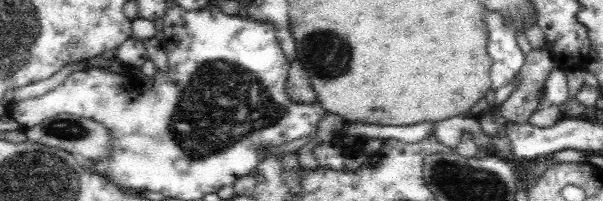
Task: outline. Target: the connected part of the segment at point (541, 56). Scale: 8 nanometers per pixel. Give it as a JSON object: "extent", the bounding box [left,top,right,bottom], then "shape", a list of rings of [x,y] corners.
{"extent":[497,48,555,124],"shape":[[[536,48],[525,54],[524,66],[518,73],[520,87],[502,100],[497,112],[517,124],[526,123],[530,114],[538,109],[539,89],[547,75],[555,68],[551,52],[544,48]]]}

